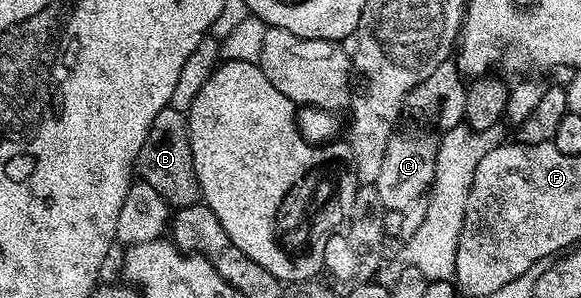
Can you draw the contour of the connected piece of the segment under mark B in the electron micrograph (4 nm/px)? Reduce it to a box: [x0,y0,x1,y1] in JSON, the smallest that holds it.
[135,106,201,209]

